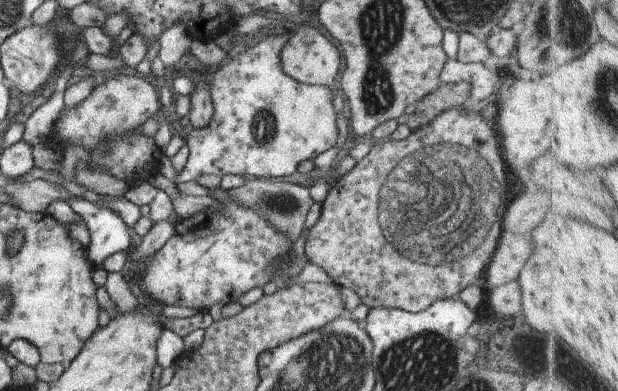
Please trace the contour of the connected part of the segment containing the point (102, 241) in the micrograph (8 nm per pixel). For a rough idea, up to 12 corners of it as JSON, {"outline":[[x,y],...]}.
{"outline":[[75,196],[68,206],[90,238],[86,258],[95,271],[126,249],[130,230],[105,203]]}

